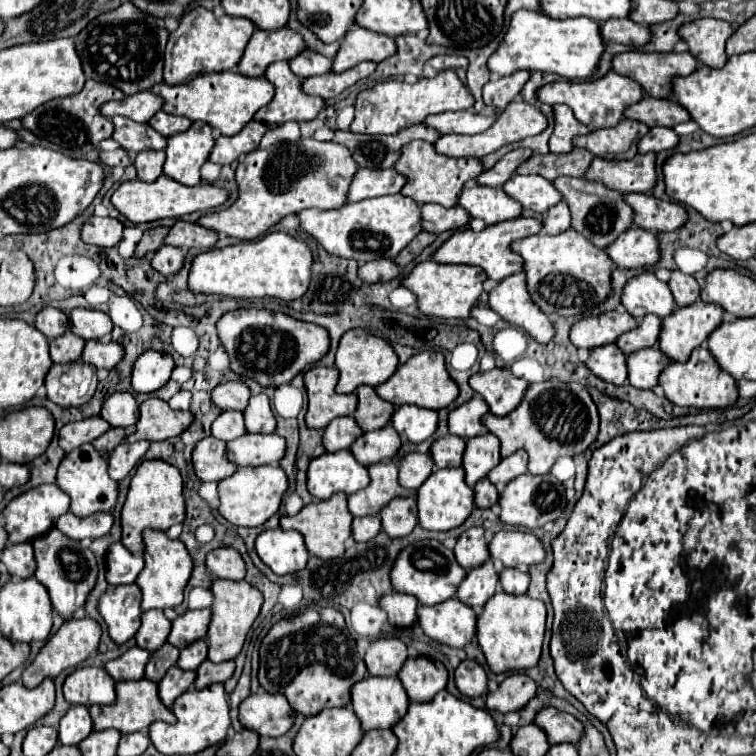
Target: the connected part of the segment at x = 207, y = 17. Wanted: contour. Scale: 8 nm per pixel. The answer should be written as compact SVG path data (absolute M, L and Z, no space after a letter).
M205 8L191 10L181 18L179 28L169 36L165 50L165 84L185 84L201 74L237 68L253 32L255 26L247 18L237 18L229 14L215 16L215 12Z

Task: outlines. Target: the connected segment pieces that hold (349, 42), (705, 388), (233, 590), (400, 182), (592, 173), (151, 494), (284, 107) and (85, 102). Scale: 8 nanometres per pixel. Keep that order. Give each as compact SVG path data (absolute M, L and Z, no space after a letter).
M353 26L353 30L349 30L341 42L341 48L333 62L333 72L345 72L365 60L383 62L393 54L397 54L393 38L369 32L361 26Z
M703 344L701 348L693 350L689 362L671 362L661 374L661 388L665 396L677 406L691 406L691 408L729 408L737 402L739 390L737 382L731 374L717 366L711 350Z
M213 580L211 582L211 594L213 594L213 606L211 606L211 622L209 630L205 634L205 642L209 644L209 656L207 660L211 662L225 662L225 660L235 660L235 656L241 652L243 642L247 638L247 632L251 624L255 622L263 596L257 588L247 584L245 580Z
M361 168L349 190L349 202L359 202L365 198L377 198L385 194L397 194L405 186L405 176L397 170L365 170Z
M637 154L633 160L615 162L595 158L585 174L587 180L599 180L607 188L629 194L629 192L651 192L657 184L655 154Z
M143 460L131 478L129 492L121 510L121 528L123 536L121 542L127 546L129 552L133 554L143 554L143 538L141 532L145 528L153 530L167 530L173 524L183 522L185 518L185 500L183 500L183 480L181 474L175 466L167 464L165 460Z
M275 62L267 68L265 78L275 84L273 100L263 106L255 120L267 122L269 126L293 122L309 122L325 108L325 100L319 96L309 96L301 90L301 78L295 76L287 62Z
M87 80L83 90L75 96L67 96L67 98L55 98L39 108L35 108L31 114L27 114L23 118L23 126L27 130L31 130L35 136L45 138L57 146L61 146L61 150L73 158L83 158L87 152L97 150L99 142L105 138L111 138L113 134L113 122L105 116L101 116L99 108L105 102L111 100L121 100L125 98L125 94L109 84L103 82L95 82L95 80Z

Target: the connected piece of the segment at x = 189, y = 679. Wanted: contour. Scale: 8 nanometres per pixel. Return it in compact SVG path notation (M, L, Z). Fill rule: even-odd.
M171 666L165 674L165 678L159 682L159 698L165 706L171 706L177 696L187 692L195 682L195 672L181 670L179 666Z

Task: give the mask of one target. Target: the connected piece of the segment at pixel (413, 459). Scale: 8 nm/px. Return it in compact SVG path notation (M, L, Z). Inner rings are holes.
M411 452L399 460L399 482L409 490L419 488L431 472L433 472L433 460L429 458L429 454Z

